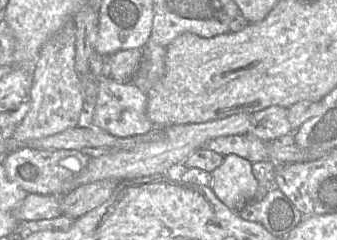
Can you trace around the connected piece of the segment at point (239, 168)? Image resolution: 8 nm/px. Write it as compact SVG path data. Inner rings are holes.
M236 154L224 156L222 164L211 174L211 190L233 211L241 210L258 194L258 182L252 173L252 163Z

